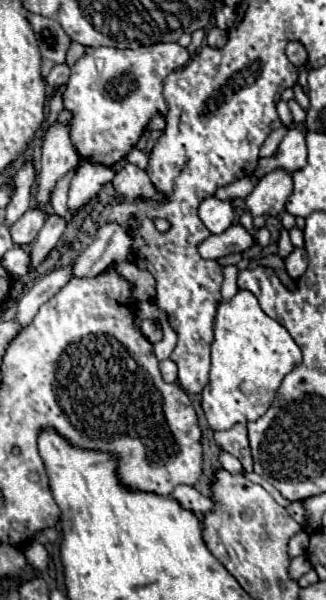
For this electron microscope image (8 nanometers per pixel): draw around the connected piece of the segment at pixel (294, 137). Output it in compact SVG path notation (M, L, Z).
M291 127L283 141L279 143L279 149L273 157L259 159L259 165L255 169L257 177L263 177L275 169L283 169L287 173L295 173L307 165L307 145L305 145L305 133L299 127Z

